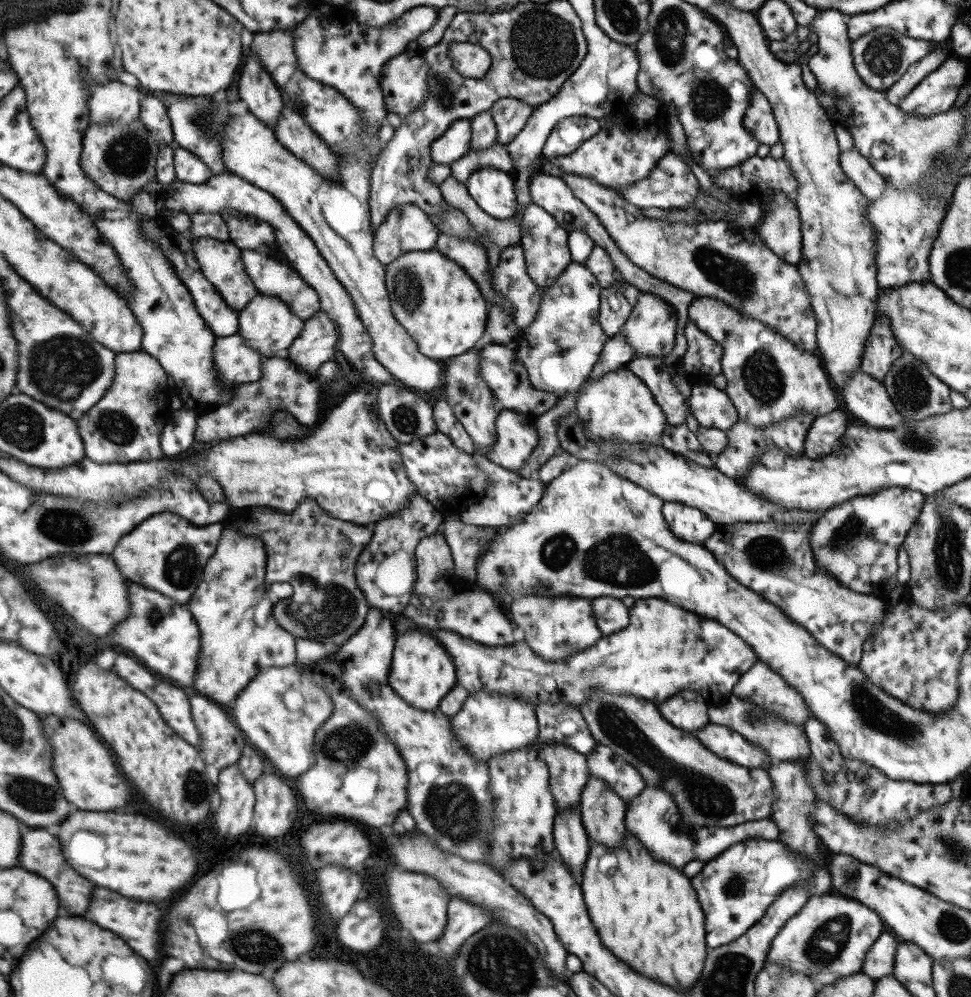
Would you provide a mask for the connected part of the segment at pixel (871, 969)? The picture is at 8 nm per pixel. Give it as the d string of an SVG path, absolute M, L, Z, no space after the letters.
M881 933L867 949L860 972L873 981L891 975L897 943L893 934Z

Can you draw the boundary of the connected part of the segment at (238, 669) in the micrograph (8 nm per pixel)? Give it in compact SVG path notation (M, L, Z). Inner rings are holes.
M232 524L223 525L217 546L213 554L205 563L200 583L194 588L186 607L194 618L199 631L199 648L197 651L197 670L194 672L193 688L215 702L231 702L240 690L261 670L267 667L280 667L297 664L294 653L294 640L289 632L283 630L272 617L271 608L266 622L259 624L255 620L257 604L263 600L263 596L281 597L283 599L292 593L291 585L282 583L279 588L269 588L264 582L266 569L266 554L263 543L256 537L241 534Z

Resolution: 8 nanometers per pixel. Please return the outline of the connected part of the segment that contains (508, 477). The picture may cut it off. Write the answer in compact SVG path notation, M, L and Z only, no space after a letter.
M473 452L471 456L476 465L486 474L488 486L481 499L458 514L461 522L473 526L508 527L513 522L518 522L518 516L521 513L527 513L542 498L541 495L543 495L545 484L539 479L535 477L520 477L519 473L505 470L505 468L489 462L479 452Z

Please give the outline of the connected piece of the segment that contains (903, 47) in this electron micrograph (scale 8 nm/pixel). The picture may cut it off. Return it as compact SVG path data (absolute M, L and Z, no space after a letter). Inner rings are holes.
M873 27L850 41L850 55L856 75L873 90L884 92L907 70L910 64L930 54L929 41L905 36L891 27Z

